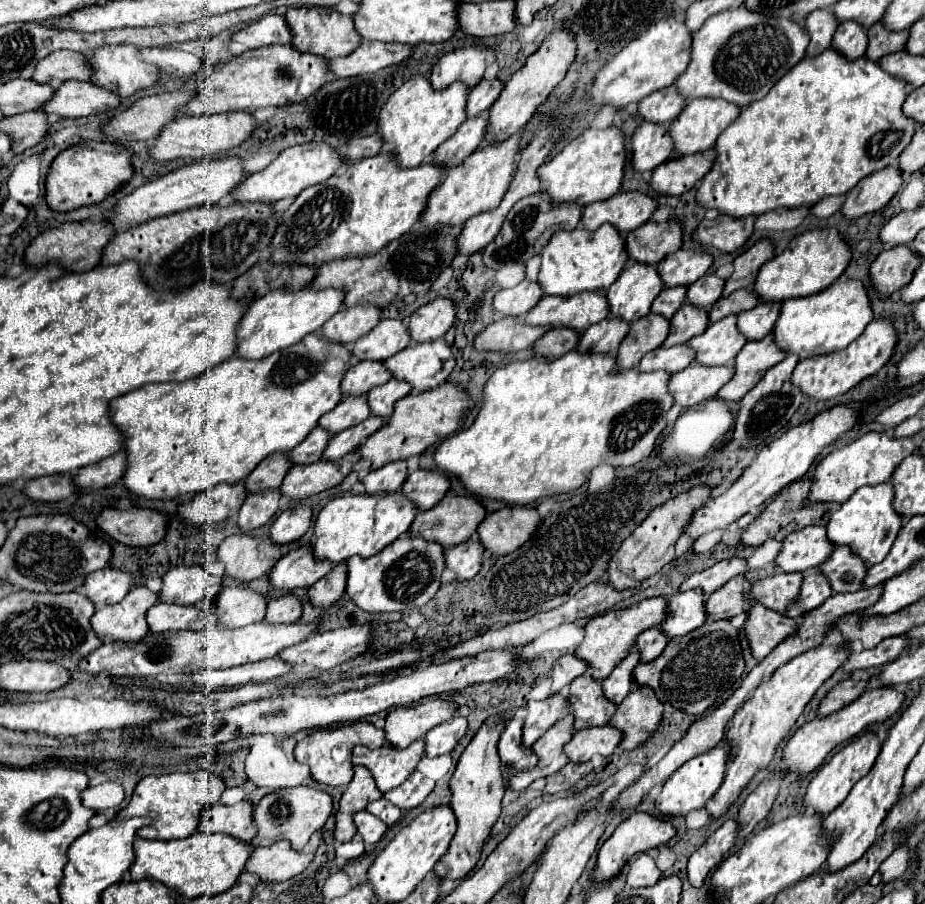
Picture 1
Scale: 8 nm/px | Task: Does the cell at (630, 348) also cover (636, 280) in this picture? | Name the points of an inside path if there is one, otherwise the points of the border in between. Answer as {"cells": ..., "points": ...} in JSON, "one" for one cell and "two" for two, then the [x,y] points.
{"cells":"two","points":[[630,324],[633,321],[637,321],[637,319],[640,319],[641,317],[645,317],[645,315],[648,315],[650,312]]}

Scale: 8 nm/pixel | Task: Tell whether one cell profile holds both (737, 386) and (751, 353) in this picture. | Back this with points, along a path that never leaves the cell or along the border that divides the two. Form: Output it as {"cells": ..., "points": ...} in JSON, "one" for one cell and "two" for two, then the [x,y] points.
{"cells":"one","points":[[741,368]]}

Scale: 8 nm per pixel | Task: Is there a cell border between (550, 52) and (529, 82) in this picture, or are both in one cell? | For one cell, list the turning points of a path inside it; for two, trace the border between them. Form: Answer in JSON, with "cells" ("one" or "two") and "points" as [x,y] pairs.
{"cells":"one","points":[[543,71]]}

